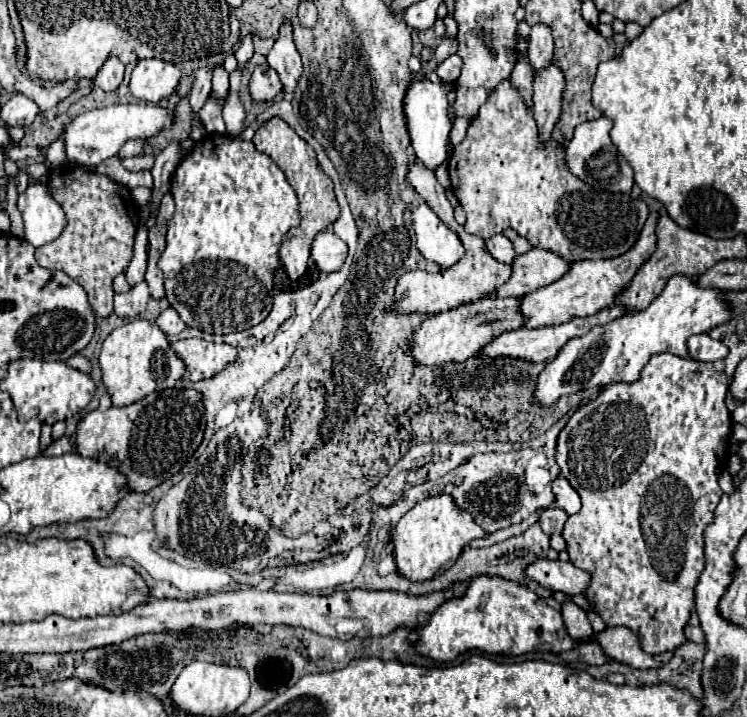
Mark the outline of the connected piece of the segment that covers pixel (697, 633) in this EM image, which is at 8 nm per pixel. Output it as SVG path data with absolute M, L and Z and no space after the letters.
M686 625L684 635L686 635L686 639L692 639L694 643L700 643L700 645L704 645L704 641L706 641L706 635L700 625Z

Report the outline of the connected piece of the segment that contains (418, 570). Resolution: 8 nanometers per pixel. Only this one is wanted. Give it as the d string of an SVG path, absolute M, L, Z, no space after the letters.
M436 495L422 499L412 507L392 529L392 545L396 571L410 581L426 581L440 577L448 567L454 565L462 547L466 547L472 539L484 539L486 531L478 527L472 517L460 511L450 495Z

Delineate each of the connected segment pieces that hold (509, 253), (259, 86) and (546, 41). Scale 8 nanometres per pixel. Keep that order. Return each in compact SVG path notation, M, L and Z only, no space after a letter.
M494 235L494 237L490 237L490 239L486 241L486 249L488 249L488 253L490 253L496 261L506 263L506 265L510 265L510 263L514 261L514 257L516 257L516 253L514 253L514 249L512 249L512 243L510 243L508 237L504 237L504 235Z
M262 63L254 69L248 89L254 101L264 103L264 101L272 101L282 91L282 83L278 79L278 73L272 67L268 67L268 63Z
M536 23L530 31L530 45L528 45L528 59L534 69L546 67L554 53L552 29L544 23Z

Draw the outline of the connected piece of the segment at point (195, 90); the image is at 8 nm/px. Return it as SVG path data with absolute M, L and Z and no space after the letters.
M198 69L194 71L194 87L192 87L192 93L190 93L190 105L192 105L192 111L200 111L200 107L204 107L204 99L208 99L210 95L210 79L212 79L212 69Z

